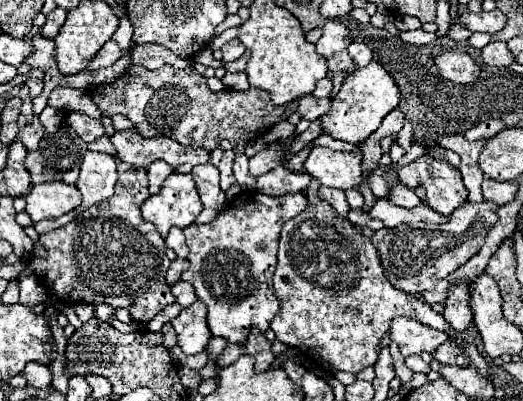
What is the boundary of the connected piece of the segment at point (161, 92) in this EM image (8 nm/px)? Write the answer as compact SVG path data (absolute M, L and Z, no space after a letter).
M131 65L121 77L117 77L113 83L109 85L97 85L93 91L91 91L91 99L99 105L101 113L111 117L113 113L121 113L125 117L131 119L131 123L135 125L135 129L139 131L139 135L143 137L169 137L169 139L175 139L183 145L193 145L193 147L205 147L207 151L213 151L217 141L219 139L227 139L231 141L233 151L235 153L235 163L233 163L233 175L235 175L235 181L239 183L239 187L243 191L251 191L255 189L255 179L251 179L249 171L247 171L247 155L245 155L245 144L249 142L249 139L253 137L259 137L263 135L271 125L275 125L281 115L285 113L287 105L283 107L277 107L271 103L267 91L261 91L261 89L255 89L255 87L249 87L245 91L229 91L229 89L223 89L223 91L211 91L205 83L205 77L201 77L193 67L187 67L187 69L175 69L171 65L163 65L155 71L149 71L145 67L135 67Z

